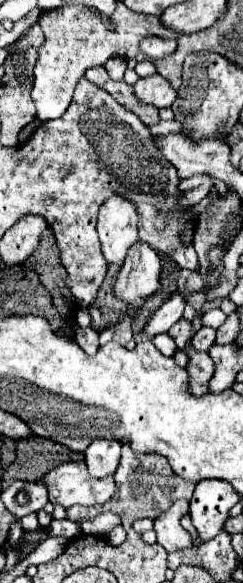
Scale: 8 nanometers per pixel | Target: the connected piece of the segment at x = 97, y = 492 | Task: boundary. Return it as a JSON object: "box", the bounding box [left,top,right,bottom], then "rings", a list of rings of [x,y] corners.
{"box":[42,462,114,508],"rings":[[[66,462],[50,470],[42,482],[48,488],[48,498],[52,504],[70,508],[74,504],[94,506],[104,504],[114,496],[114,478],[90,478],[84,462]]]}

